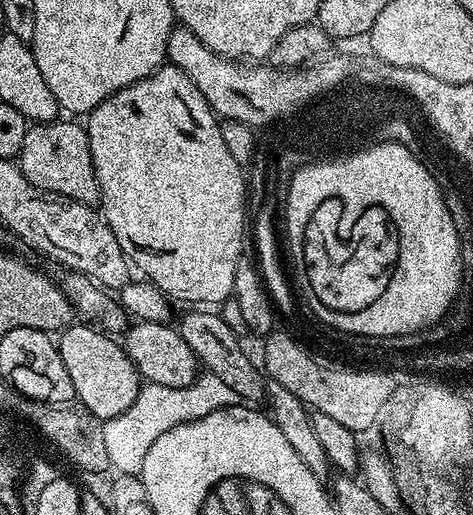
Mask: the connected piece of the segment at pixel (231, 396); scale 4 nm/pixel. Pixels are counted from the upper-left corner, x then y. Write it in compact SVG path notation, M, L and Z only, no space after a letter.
M209 371L197 375L190 386L181 388L145 383L138 398L134 398L134 403L130 405L130 410L122 410L118 418L103 421L104 441L111 467L126 476L137 475L146 458L146 450L150 450L150 446L154 446L154 442L158 442L158 438L162 438L166 430L174 430L174 426L206 418L206 414L214 414L214 410L234 408L240 403L240 396L234 394L234 390L230 390L230 386L222 382L222 378Z

